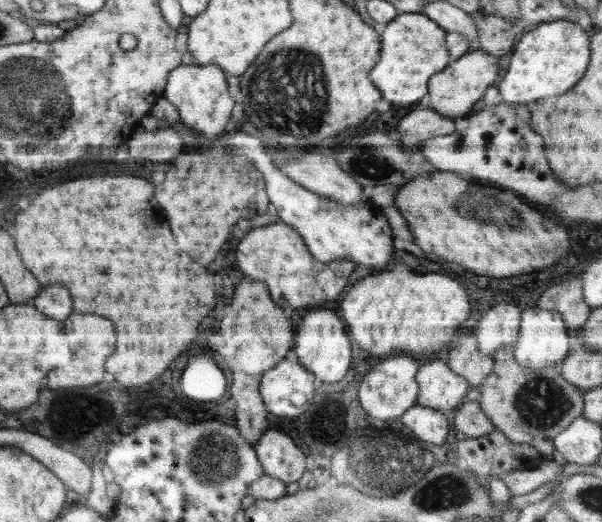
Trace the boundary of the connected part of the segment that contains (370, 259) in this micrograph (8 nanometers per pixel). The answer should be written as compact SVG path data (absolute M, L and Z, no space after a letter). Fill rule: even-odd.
M236 132L232 138L236 154L252 158L254 166L264 174L266 194L276 207L279 220L293 226L301 234L310 254L318 262L334 262L334 260L350 260L364 264L373 270L391 265L394 253L393 232L390 224L380 209L370 198L363 199L356 206L342 206L326 196L314 194L308 188L288 178L278 167L272 166L270 156L260 150L262 142L244 132Z

